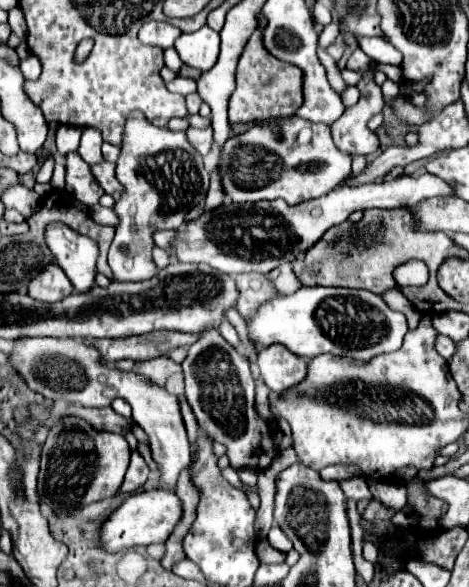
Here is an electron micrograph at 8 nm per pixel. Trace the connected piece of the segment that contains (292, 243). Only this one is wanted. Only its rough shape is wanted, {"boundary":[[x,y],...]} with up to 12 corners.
{"boundary":[[433,174],[289,206],[225,202],[177,230],[179,262],[269,274],[355,210],[411,208]]}

